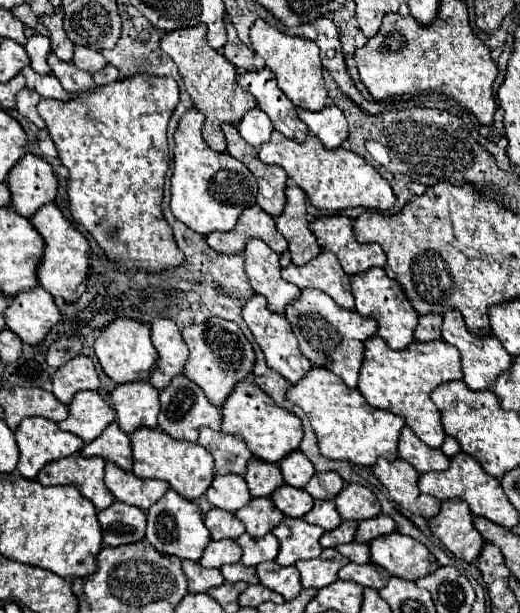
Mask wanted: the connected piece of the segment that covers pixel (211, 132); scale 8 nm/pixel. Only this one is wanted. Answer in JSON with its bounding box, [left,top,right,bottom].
[160,25,256,153]

